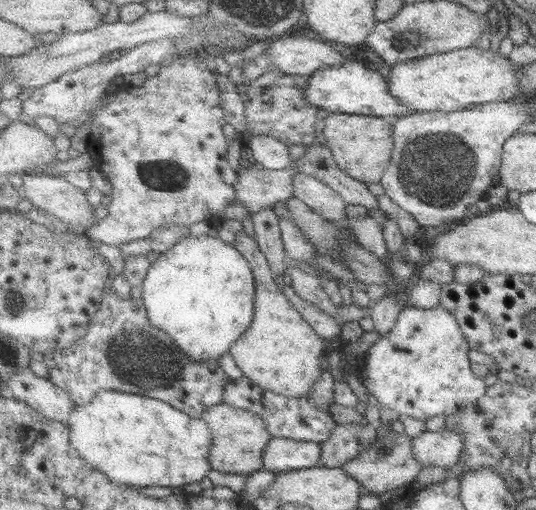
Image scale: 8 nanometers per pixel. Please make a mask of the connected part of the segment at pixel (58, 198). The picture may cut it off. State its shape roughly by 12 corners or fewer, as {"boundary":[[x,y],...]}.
{"boundary":[[21,174],[33,206],[79,225],[93,223],[86,191],[55,174]]}

